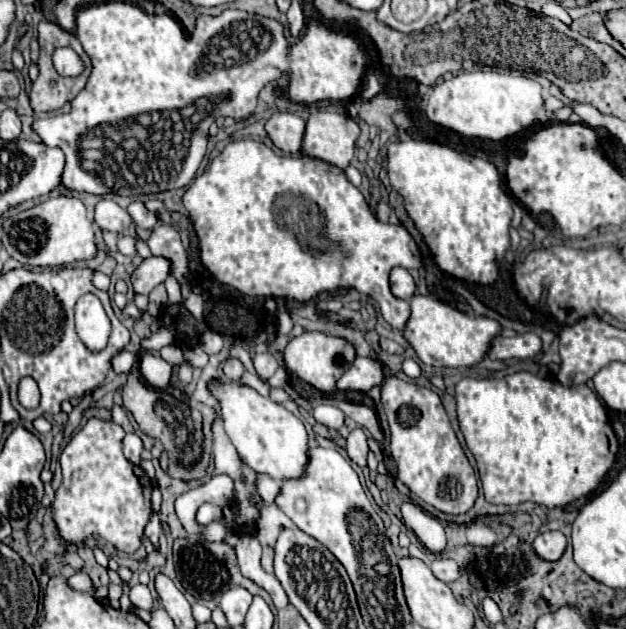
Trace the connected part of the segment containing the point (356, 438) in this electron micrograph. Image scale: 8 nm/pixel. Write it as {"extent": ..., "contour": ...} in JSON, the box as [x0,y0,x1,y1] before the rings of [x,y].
{"extent":[346,429,368,467],"contour":[[[354,429],[350,435],[348,435],[348,445],[346,445],[346,453],[348,457],[360,465],[360,467],[366,467],[366,455],[368,455],[368,443],[366,443],[366,435],[362,429]]]}

